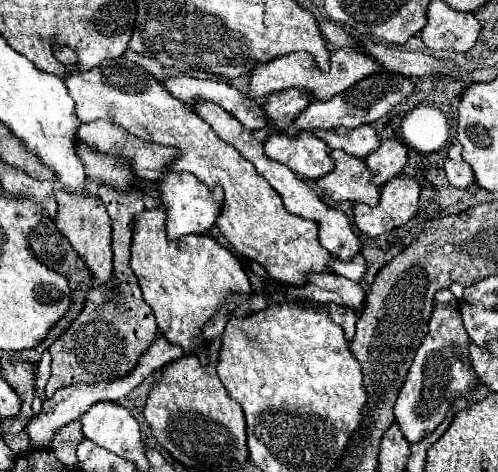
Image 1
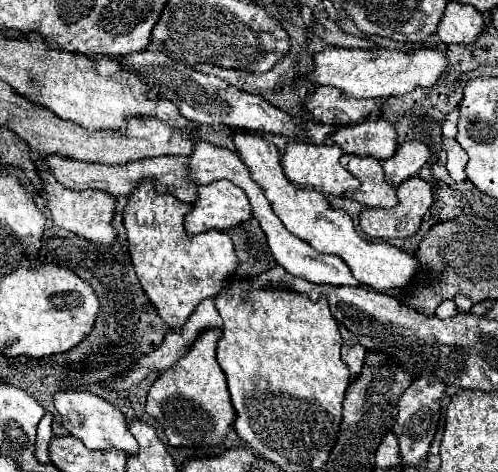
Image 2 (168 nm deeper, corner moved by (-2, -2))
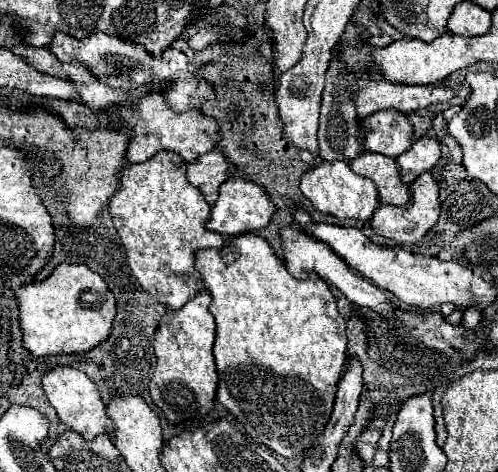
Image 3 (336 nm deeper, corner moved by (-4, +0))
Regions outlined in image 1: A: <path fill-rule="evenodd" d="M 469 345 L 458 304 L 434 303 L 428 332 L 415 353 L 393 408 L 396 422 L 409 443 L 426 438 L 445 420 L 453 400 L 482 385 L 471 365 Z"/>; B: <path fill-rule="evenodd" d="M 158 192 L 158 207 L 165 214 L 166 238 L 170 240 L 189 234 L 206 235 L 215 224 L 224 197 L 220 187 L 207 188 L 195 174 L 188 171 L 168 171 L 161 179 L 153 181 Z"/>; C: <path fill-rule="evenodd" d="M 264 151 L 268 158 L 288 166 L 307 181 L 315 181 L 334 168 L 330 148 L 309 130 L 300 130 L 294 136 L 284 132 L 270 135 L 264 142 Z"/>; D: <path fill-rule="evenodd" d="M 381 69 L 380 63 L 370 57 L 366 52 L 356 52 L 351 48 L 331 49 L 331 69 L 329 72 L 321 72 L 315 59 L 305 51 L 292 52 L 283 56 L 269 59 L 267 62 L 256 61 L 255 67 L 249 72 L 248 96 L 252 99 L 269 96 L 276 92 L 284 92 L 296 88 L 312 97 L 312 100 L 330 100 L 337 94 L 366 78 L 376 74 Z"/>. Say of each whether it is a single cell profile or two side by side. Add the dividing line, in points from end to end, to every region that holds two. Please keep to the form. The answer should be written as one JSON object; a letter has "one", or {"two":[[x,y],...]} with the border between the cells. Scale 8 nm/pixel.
{"A":"one","B":"one","C":"one","D":"one"}

